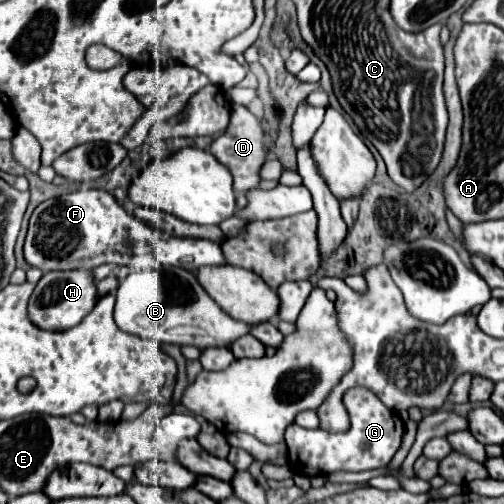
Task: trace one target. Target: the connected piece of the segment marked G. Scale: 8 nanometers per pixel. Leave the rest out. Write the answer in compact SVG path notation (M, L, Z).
M350 388L344 394L344 406L350 416L350 428L346 432L328 432L324 428L306 430L296 424L286 428L286 444L288 444L288 466L296 474L304 476L326 476L336 470L346 472L364 472L390 464L396 450L400 448L404 422L398 414L386 408L374 392L368 388Z

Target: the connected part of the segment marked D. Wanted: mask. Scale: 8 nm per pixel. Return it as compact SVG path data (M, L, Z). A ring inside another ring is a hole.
M232 104L230 124L228 124L226 132L212 142L210 152L216 156L216 160L220 164L224 164L232 172L232 176L234 176L234 192L246 194L246 192L260 186L260 168L266 162L264 138L266 138L266 130L262 126L262 120L258 116L254 116L246 106Z

